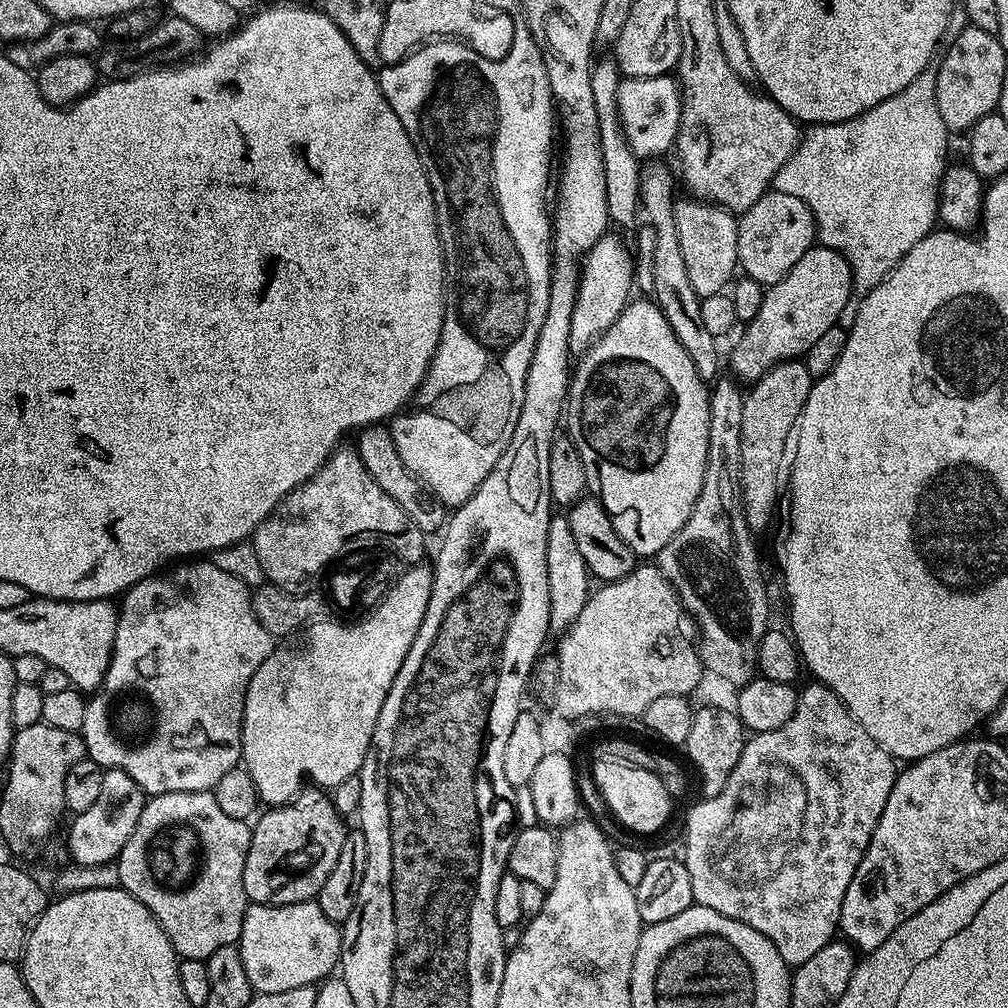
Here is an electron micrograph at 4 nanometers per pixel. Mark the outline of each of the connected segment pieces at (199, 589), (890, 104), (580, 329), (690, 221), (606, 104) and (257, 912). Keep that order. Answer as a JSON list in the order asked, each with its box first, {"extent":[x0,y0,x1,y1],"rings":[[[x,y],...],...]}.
[{"extent":[86,558,274,796],"rings":[[[200,558],[195,562],[180,562],[171,570],[148,576],[138,581],[126,593],[126,604],[116,622],[116,638],[112,645],[112,662],[108,673],[104,676],[103,691],[116,696],[108,704],[108,716],[104,712],[89,710],[86,714],[86,736],[89,741],[100,736],[100,728],[96,724],[104,724],[108,720],[109,732],[104,736],[104,744],[108,748],[91,749],[90,759],[101,764],[104,769],[121,768],[130,774],[135,782],[149,796],[161,796],[164,792],[206,792],[215,789],[222,774],[230,774],[230,770],[241,763],[244,751],[244,704],[247,702],[248,687],[262,662],[272,653],[274,637],[258,622],[252,609],[252,592],[249,585],[242,583],[234,574],[222,570],[218,565]]]},{"extent":[771,67,950,293],"rings":[[[926,67],[910,86],[886,98],[863,116],[831,125],[825,131],[828,133],[824,136],[824,148],[812,152],[808,138],[801,139],[771,182],[775,191],[806,202],[816,220],[819,243],[844,255],[852,268],[852,287],[857,293],[873,292],[892,273],[900,259],[937,227],[950,139],[942,114],[938,114],[937,86],[938,67]]]},{"extent":[571,235,636,350],"rings":[[[612,235],[601,236],[600,241],[584,257],[574,314],[571,316],[571,344],[576,350],[585,349],[599,339],[604,326],[611,326],[617,320],[633,295],[632,275],[636,268],[632,265],[632,252],[624,245],[622,237]]]},{"extent":[676,202,738,296],"rings":[[[680,202],[676,206],[678,242],[682,245],[686,274],[697,296],[719,296],[733,283],[738,272],[738,220],[733,213],[719,206],[691,203]]]},{"extent":[590,63,641,225],"rings":[[[600,63],[593,67],[590,78],[590,90],[594,90],[594,106],[598,110],[598,126],[600,127],[600,149],[602,150],[602,166],[606,178],[606,206],[608,207],[608,219],[613,225],[624,224],[638,216],[640,203],[640,170],[641,161],[637,153],[624,152],[621,133],[618,131],[618,117],[616,115],[616,91],[622,77],[615,63]]]},{"extent":[238,900,341,994],"rings":[[[316,900],[297,904],[249,903],[238,941],[240,957],[257,993],[278,994],[303,984],[317,985],[337,971],[341,929],[320,909]]]}]

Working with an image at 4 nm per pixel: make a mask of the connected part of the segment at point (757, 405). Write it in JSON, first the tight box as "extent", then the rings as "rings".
{"extent":[740,359,814,533],"rings":[[[799,359],[776,364],[755,383],[752,393],[744,396],[742,410],[742,466],[740,486],[744,517],[753,533],[760,531],[772,520],[776,512],[776,499],[780,496],[780,471],[784,468],[784,455],[789,455],[794,429],[808,401],[814,377]]]}

